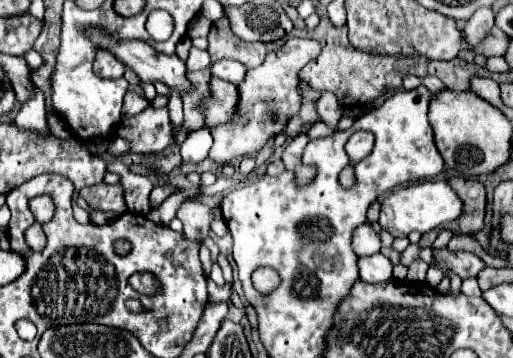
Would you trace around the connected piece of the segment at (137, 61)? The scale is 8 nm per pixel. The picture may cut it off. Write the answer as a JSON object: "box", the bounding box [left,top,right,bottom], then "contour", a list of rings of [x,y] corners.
{"box":[86,28,190,92],"contour":[[[86,28],[86,38],[92,38],[102,50],[108,50],[122,60],[144,82],[162,80],[166,86],[178,88],[180,92],[190,88],[190,82],[186,80],[186,64],[176,54],[162,54],[142,40],[114,40],[114,36],[102,34],[100,28]]]}

